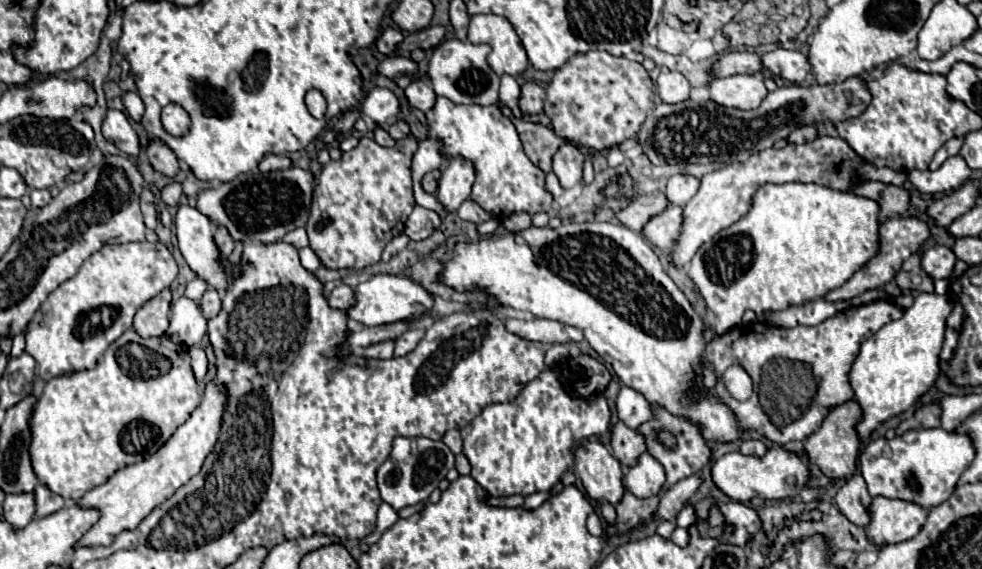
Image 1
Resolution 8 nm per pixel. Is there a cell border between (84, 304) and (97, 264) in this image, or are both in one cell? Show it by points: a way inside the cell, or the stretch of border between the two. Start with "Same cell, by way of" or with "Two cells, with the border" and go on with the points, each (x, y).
Same cell, by way of (91, 284)

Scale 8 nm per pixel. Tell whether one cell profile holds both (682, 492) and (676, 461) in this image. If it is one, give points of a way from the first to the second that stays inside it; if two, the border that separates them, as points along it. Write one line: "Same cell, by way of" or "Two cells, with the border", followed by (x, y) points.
Two cells, with the border (665, 491), (668, 488), (672, 488), (674, 484), (677, 484), (680, 480), (683, 480), (684, 478), (689, 478), (693, 475), (700, 475)

